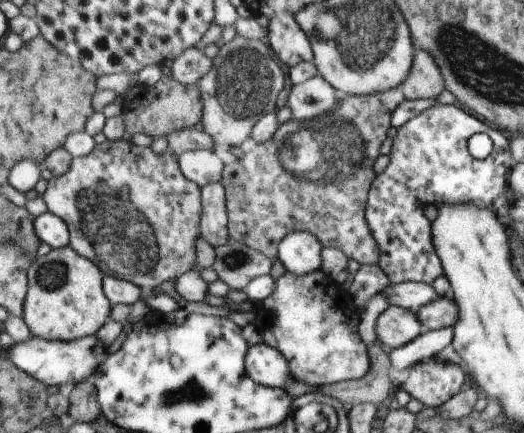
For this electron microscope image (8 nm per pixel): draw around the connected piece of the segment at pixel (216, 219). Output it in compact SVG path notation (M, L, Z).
M222 181L210 183L203 188L203 213L201 236L213 248L230 241L227 229L227 196Z

